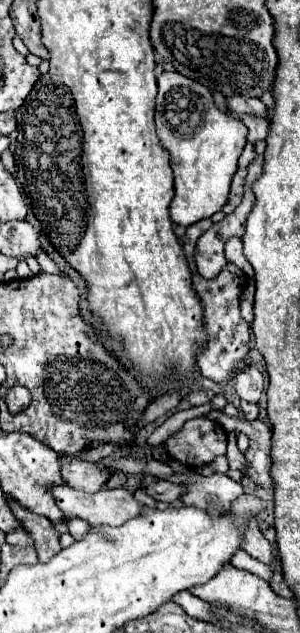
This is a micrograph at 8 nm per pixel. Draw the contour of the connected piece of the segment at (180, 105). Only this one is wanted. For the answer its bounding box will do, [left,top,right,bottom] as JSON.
[156,71,246,227]

